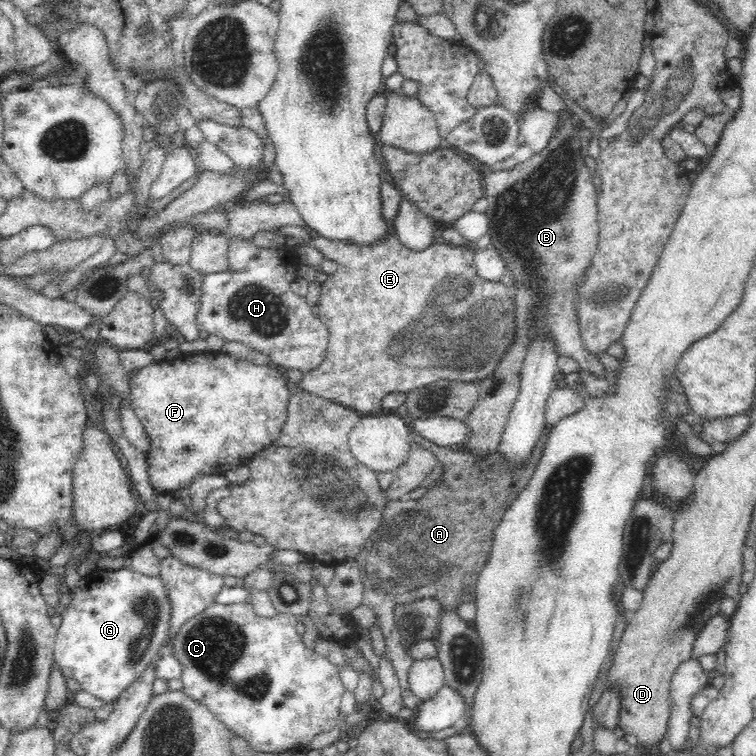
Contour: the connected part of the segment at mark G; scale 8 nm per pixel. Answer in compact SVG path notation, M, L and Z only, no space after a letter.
M127 565L118 570L96 568L80 578L70 596L69 607L63 612L62 624L57 628L53 660L60 667L64 679L76 680L82 691L105 704L113 704L152 662L158 660L170 632L172 612L164 581L160 575L146 576Z

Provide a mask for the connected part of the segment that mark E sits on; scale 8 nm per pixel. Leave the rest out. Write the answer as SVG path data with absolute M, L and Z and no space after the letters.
M386 235L379 241L362 246L340 240L333 241L324 237L315 237L310 240L310 245L322 252L324 258L337 262L337 270L334 274L329 274L328 280L322 283L322 291L317 302L319 307L317 316L327 326L329 332L329 346L322 364L314 370L305 372L300 382L291 384L292 394L303 390L303 392L308 394L354 409L362 415L372 414L372 412L382 409L382 398L392 394L392 392L408 393L411 390L428 386L438 379L450 379L459 383L467 383L480 381L490 376L496 370L498 363L503 358L503 354L508 350L514 338L514 326L518 322L515 315L517 312L514 312L514 300L512 300L510 292L506 292L508 290L506 286L484 281L484 279L478 277L477 269L472 264L474 247L470 245L454 246L437 241L427 246L424 250L414 251L402 245L396 235Z

